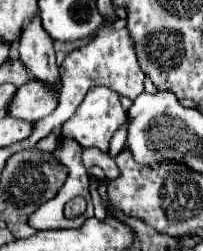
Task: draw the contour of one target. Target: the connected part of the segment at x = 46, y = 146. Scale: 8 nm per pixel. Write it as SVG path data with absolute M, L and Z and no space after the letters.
M49 133L47 137L43 137L43 141L39 141L35 147L37 149L43 149L43 151L53 151L59 147L59 133Z

